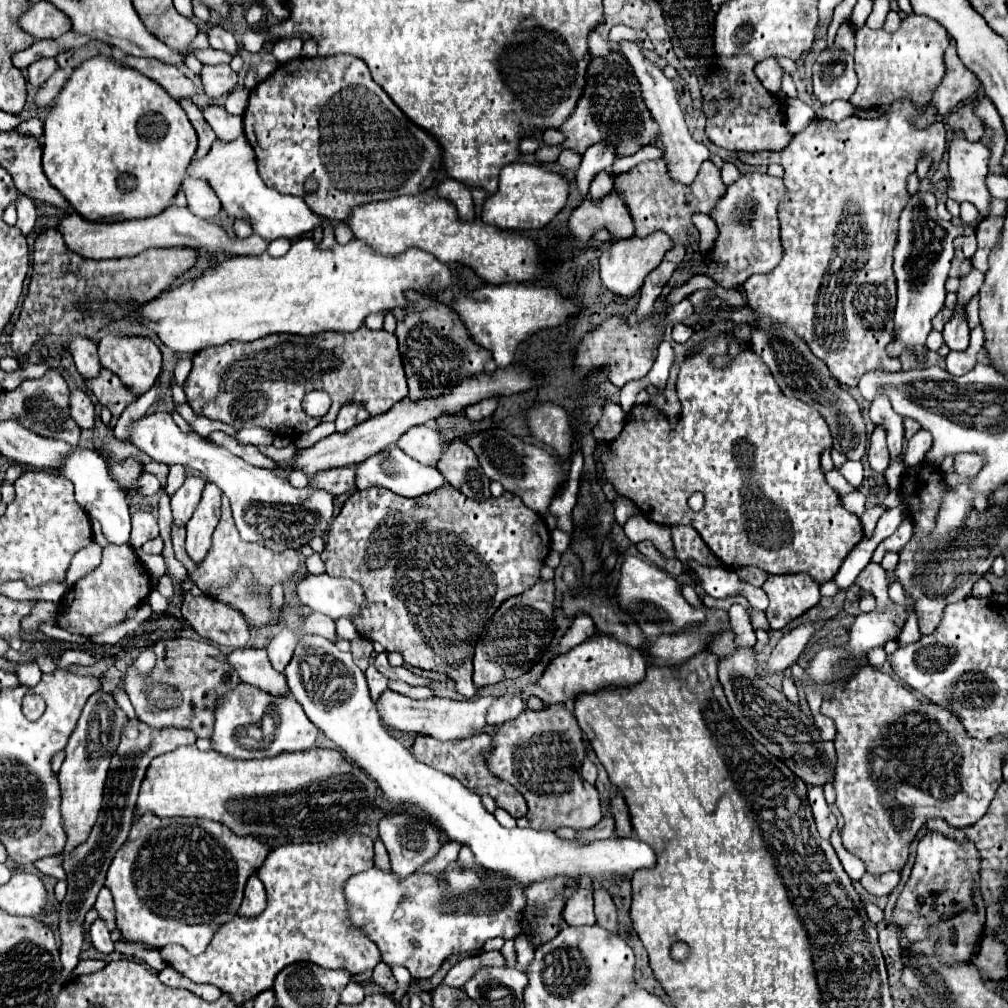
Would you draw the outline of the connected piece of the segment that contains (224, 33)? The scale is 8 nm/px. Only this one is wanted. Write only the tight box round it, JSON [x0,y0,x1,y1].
[209,26,239,56]

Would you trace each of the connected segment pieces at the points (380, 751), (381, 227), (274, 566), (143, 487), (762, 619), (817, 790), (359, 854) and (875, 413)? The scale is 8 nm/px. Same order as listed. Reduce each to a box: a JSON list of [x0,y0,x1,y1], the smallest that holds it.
[[285,638,657,884],[343,188,541,284],[171,496,299,602],[135,472,161,496],[747,608,771,632],[807,786,837,840],[159,834,381,1004],[869,388,903,456]]

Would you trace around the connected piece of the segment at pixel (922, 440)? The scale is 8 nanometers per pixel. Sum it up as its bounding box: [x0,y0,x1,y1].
[903,430,931,468]

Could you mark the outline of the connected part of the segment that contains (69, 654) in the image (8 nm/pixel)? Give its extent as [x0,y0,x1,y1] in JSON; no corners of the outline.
[59,650,97,666]

